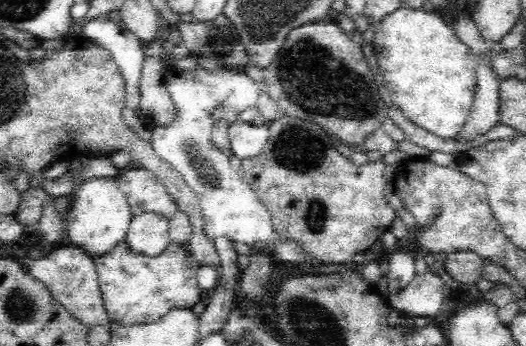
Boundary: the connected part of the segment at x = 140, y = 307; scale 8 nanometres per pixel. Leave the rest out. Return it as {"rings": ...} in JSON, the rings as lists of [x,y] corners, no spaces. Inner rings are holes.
{"rings":[[[118,242],[108,256],[94,258],[94,266],[106,312],[120,326],[154,324],[170,310],[192,310],[208,296],[208,292],[198,286],[198,270],[202,264],[188,254],[186,246],[178,246],[176,242],[170,242],[160,256],[144,256],[128,248],[126,242]]]}

